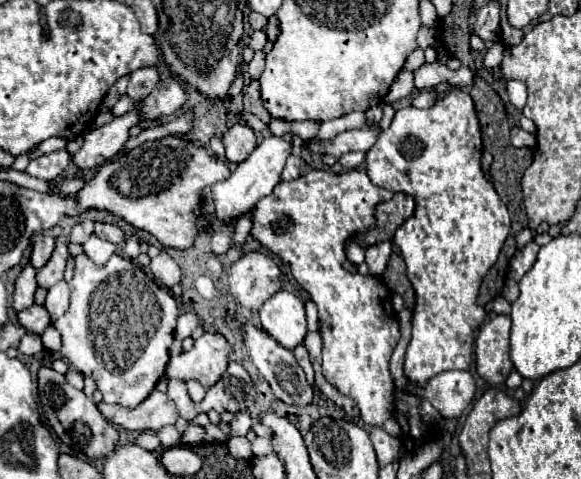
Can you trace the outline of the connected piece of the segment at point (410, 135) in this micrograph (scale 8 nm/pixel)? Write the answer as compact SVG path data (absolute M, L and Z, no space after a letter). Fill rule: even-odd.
M456 88L444 98L438 98L428 110L398 110L388 132L380 132L364 160L366 172L376 186L404 192L416 202L416 212L394 234L394 244L402 252L408 278L416 290L412 338L404 358L404 374L416 384L424 384L428 378L446 370L466 370L472 360L474 332L486 318L486 310L478 308L476 296L482 278L498 260L500 248L510 232L510 214L494 186L484 178L480 156L482 134L472 96L468 90Z

